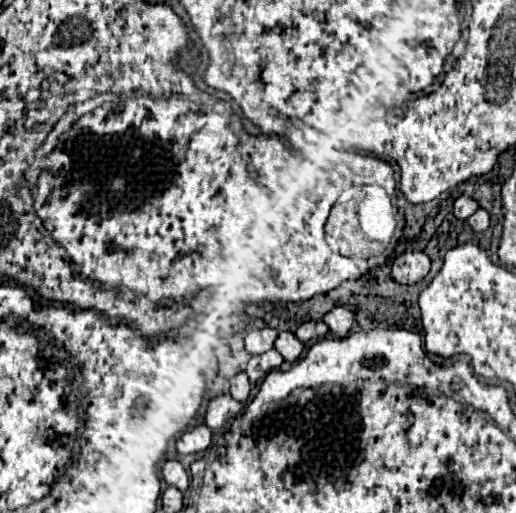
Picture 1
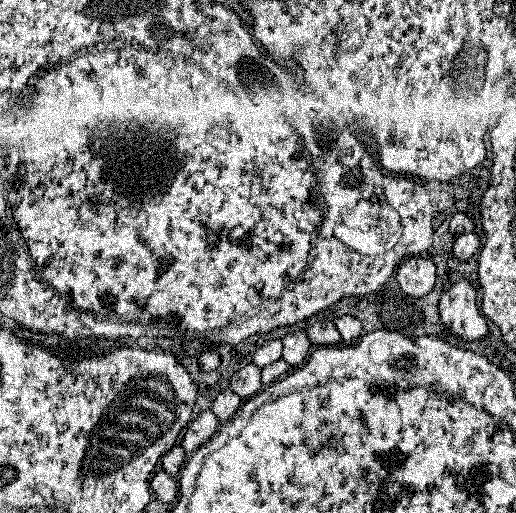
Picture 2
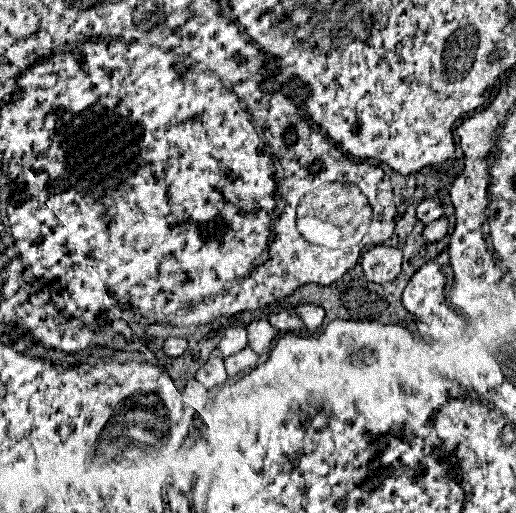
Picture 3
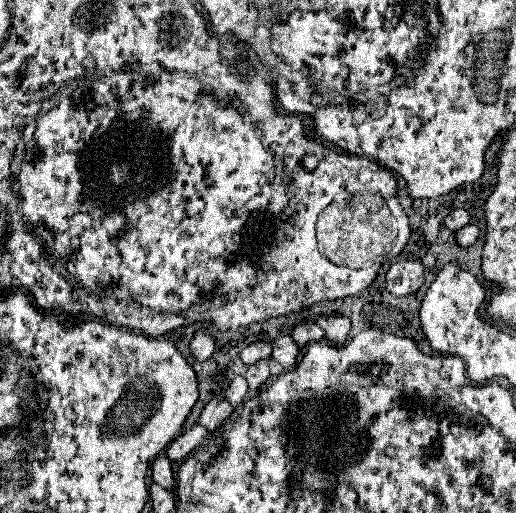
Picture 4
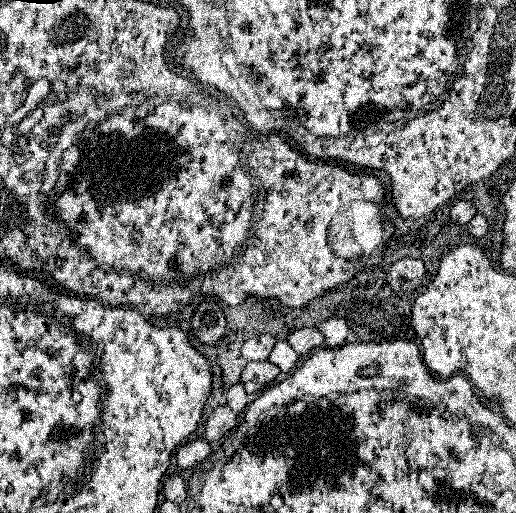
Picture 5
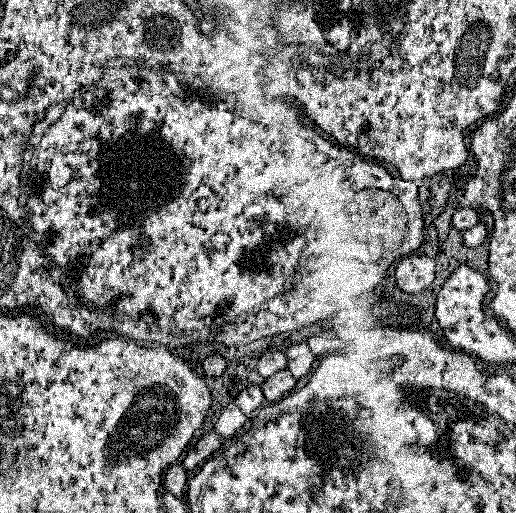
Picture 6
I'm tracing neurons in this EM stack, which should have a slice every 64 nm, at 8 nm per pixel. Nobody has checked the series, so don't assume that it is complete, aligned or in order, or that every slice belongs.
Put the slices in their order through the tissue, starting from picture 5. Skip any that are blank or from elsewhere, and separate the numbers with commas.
5, 1, 4, 6, 3, 2

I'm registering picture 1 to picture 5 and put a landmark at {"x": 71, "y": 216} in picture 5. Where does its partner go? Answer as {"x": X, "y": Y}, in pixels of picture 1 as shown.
{"x": 67, "y": 224}

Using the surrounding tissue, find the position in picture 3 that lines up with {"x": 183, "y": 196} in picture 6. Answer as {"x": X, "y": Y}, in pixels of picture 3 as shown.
{"x": 145, "y": 172}

